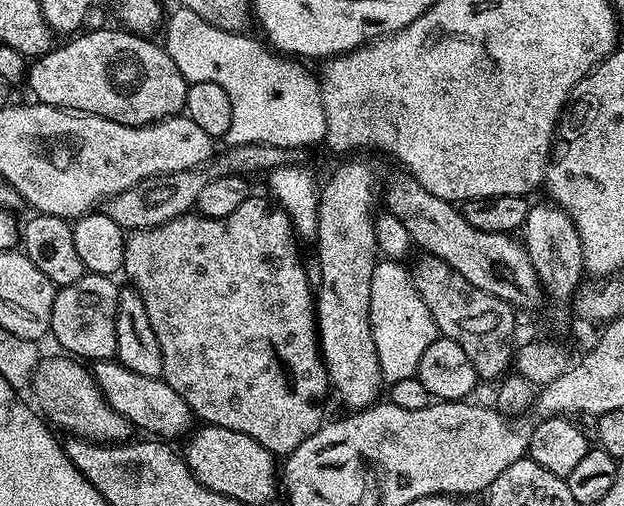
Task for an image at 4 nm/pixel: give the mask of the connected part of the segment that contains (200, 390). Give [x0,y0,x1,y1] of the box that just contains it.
[123,195,331,455]

